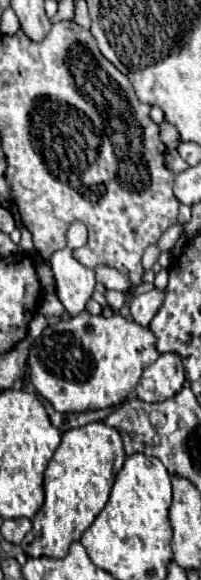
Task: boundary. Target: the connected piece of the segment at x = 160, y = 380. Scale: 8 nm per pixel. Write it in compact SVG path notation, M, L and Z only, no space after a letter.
M164 353L144 369L136 393L142 401L156 403L174 397L182 389L184 381L182 359L176 353Z

